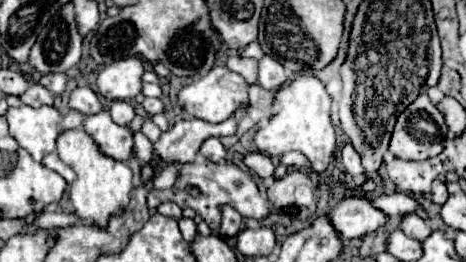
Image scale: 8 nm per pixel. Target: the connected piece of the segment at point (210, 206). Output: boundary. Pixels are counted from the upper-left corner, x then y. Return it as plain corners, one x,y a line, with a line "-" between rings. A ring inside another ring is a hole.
203,160
203,162
181,164
177,180
171,188
167,188
167,190
153,188
147,194
149,208
157,208
163,202
175,202
179,208
193,208
209,224
211,230
217,230
221,226
221,208
223,206
233,206
243,218
263,220
269,216
269,202
265,198
261,198
255,180
251,178
251,174
247,174
233,162
215,164
215,162

